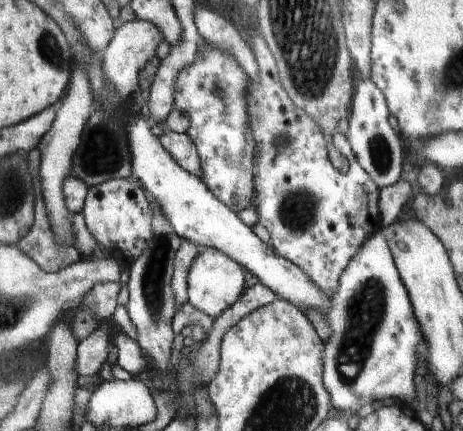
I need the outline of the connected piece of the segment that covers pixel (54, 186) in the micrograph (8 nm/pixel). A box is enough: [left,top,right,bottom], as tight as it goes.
[37,60,94,246]

